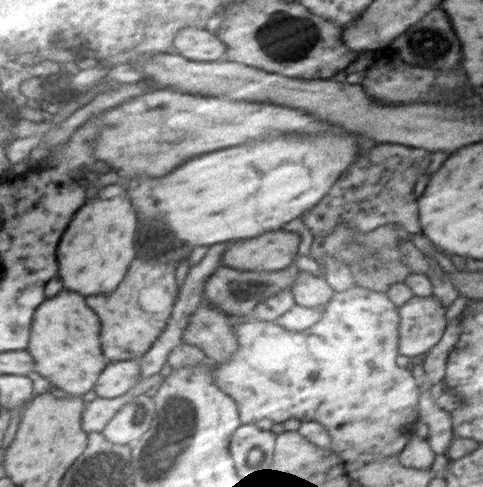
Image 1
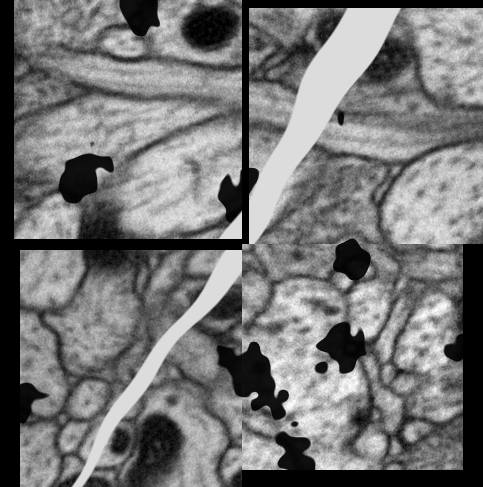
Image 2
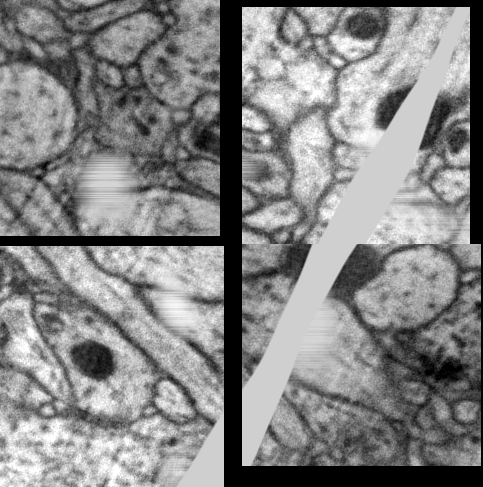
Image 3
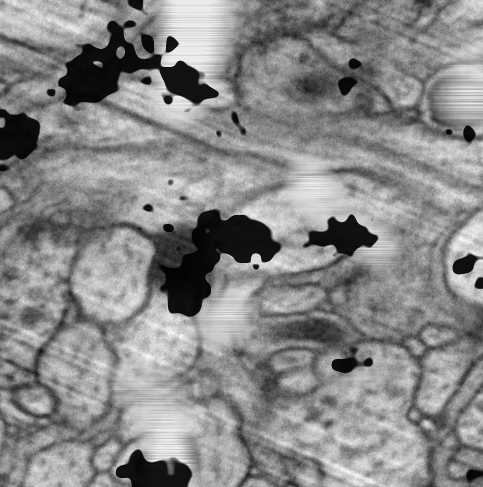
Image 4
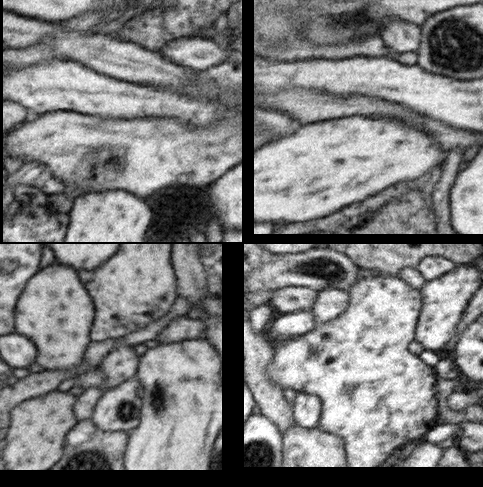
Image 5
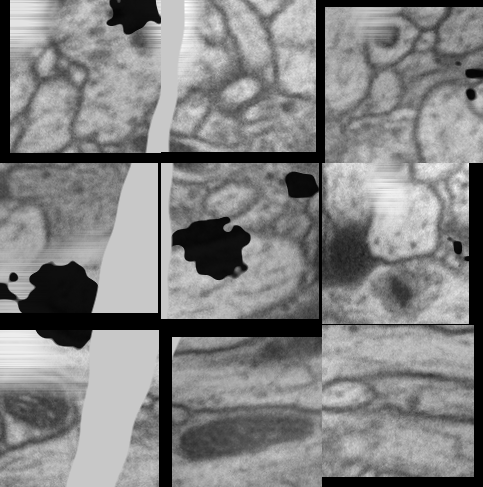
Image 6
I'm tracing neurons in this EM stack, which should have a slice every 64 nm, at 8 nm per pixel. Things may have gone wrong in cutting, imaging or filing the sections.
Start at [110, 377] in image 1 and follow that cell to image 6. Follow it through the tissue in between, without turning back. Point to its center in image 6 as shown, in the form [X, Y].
[383, 94]

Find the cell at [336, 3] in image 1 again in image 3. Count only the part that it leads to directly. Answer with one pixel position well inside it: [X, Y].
[24, 348]

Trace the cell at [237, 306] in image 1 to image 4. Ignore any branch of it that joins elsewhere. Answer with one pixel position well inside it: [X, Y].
[317, 331]

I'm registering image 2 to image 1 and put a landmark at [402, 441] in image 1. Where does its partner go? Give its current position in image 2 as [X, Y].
[355, 428]

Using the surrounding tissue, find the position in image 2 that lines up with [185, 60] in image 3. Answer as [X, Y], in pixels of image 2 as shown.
[314, 325]

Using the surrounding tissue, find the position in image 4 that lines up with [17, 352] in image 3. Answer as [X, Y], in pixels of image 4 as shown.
[383, 58]

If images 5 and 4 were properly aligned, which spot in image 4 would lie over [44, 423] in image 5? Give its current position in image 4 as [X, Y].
[62, 473]

